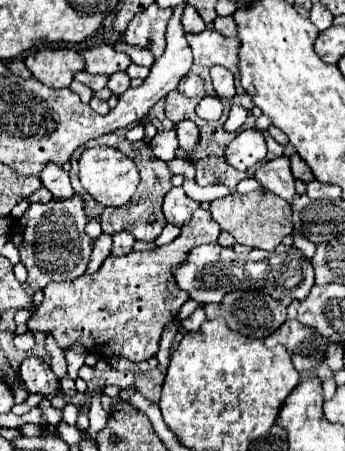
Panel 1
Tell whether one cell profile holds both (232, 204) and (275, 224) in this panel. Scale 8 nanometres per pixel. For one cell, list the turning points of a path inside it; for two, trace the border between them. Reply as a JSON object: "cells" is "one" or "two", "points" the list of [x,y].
{"cells":"one","points":[[254,216]]}

